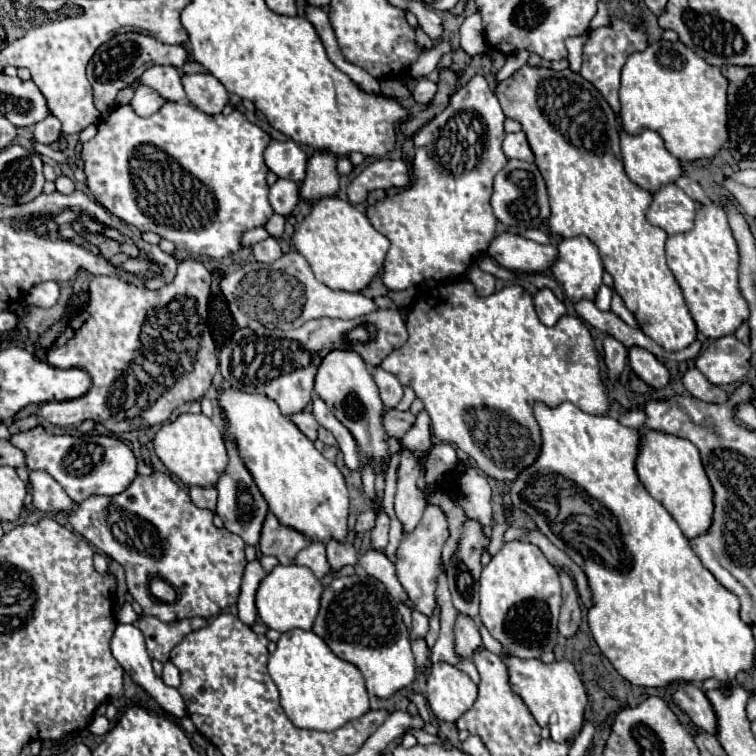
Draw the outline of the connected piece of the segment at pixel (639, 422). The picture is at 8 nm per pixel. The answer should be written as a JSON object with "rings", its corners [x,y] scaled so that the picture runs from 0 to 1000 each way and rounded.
{"rings":[[[847,542],[847,545],[825,545],[820,553],[817,553],[817,558],[823,561],[823,563],[831,563],[831,566],[849,566],[852,563],[852,556],[854,556],[854,550],[852,550],[852,545]]]}

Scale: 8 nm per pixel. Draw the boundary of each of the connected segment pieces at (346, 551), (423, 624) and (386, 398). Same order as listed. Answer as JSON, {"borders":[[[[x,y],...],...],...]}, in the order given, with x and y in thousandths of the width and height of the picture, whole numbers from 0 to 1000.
{"borders":[[[[437,714],[431,720],[431,728],[434,728],[434,743],[439,749],[439,754],[444,757],[447,751],[458,749],[458,746],[466,746],[471,749],[471,728],[463,717],[450,717],[450,714]]],[[[545,810],[545,847],[550,844],[563,844],[563,836],[566,836],[566,817],[563,815],[556,815],[556,810]]],[[[503,484],[492,489],[492,497],[495,497],[495,505],[503,516],[503,526],[508,532],[508,537],[516,542],[516,540],[524,540],[524,534],[532,529],[532,508],[526,505],[526,500],[511,489],[505,489]]]]}

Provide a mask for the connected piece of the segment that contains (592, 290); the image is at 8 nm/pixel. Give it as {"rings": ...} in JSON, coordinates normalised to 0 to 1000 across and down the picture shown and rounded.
{"rings":[[[772,312],[743,317],[738,323],[738,344],[730,352],[730,362],[746,378],[757,399],[770,394],[786,397],[799,362],[791,328]]]}

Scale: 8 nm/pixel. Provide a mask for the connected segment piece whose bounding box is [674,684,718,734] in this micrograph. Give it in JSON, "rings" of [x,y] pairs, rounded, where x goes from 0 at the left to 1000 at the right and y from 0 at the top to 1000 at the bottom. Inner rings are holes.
{"rings":[[[921,905],[897,907],[897,913],[892,918],[892,929],[913,947],[913,952],[923,963],[929,963],[937,971],[947,971],[950,968],[944,937],[942,937],[939,926],[934,923],[934,918]]]}

